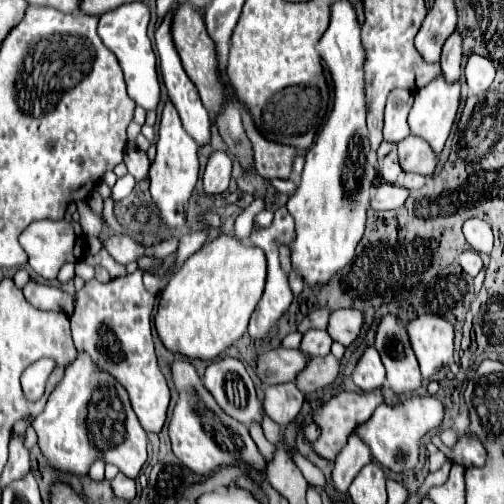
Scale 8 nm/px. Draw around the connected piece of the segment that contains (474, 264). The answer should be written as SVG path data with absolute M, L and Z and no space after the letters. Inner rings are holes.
M467 250L467 252L463 252L461 256L459 256L459 264L461 264L461 268L469 274L469 276L477 276L479 272L481 272L481 268L483 268L483 260L481 260L481 256L475 252L475 250Z

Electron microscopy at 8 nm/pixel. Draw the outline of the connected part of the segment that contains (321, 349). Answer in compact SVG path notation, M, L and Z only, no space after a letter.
M309 330L303 336L301 350L307 352L309 356L325 356L331 352L333 338L325 330Z

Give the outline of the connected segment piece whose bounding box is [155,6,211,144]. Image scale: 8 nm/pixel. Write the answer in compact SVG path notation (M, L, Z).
M175 6L167 12L167 16L163 18L161 26L157 28L155 32L155 44L157 44L157 52L159 52L159 62L161 62L161 72L163 72L163 82L167 86L167 94L173 102L173 106L177 108L179 116L181 116L181 122L185 126L185 130L199 142L199 144L205 144L209 140L209 126L211 126L211 118L209 118L209 112L203 108L201 104L201 98L199 98L199 92L195 88L195 84L189 80L187 72L183 70L183 64L181 64L181 58L175 50L175 42L171 38L171 18L175 14Z

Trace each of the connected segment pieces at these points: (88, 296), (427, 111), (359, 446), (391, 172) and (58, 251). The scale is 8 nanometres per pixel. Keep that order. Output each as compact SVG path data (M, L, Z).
M139 270L123 278L115 278L107 284L89 280L77 292L75 312L71 316L71 330L77 350L89 354L101 370L107 370L107 374L123 384L141 426L147 432L161 432L171 394L157 366L157 356L153 350L153 306L155 296L145 290Z
M443 74L435 76L423 90L415 92L415 104L413 104L411 114L409 114L411 134L427 140L437 154L443 150L443 144L449 138L449 132L453 128L457 108L459 108L459 96L461 96L461 84L459 82L447 82L443 78Z
M351 434L347 446L335 458L335 466L331 472L333 488L337 492L345 494L349 490L351 482L355 480L355 476L369 462L371 462L371 450L367 450L367 446L355 434Z
M397 150L389 152L383 160L381 160L381 176L385 182L389 184L395 184L399 174L401 174L401 166L399 166L399 156L397 156Z
M39 220L33 222L23 234L21 234L21 246L25 248L29 256L29 266L45 280L55 280L57 272L67 262L81 260L85 252L85 242L81 242L81 232L75 222L67 220Z

